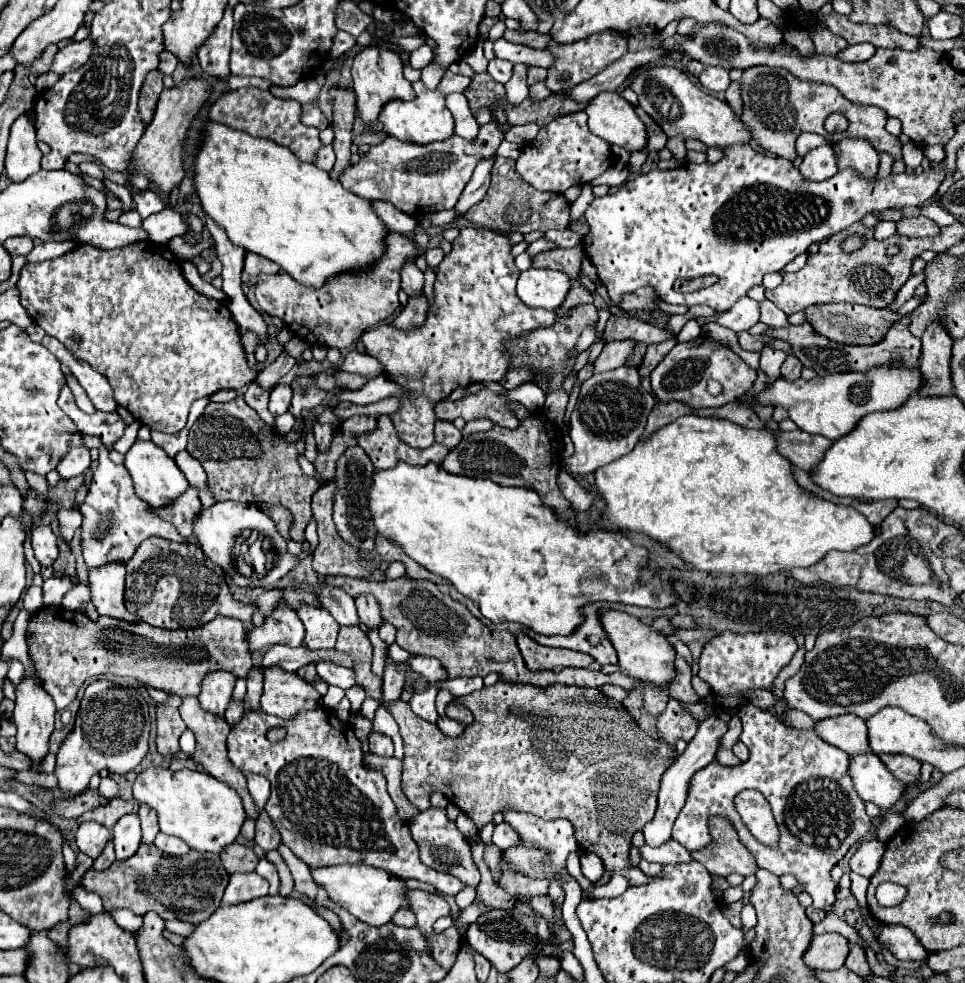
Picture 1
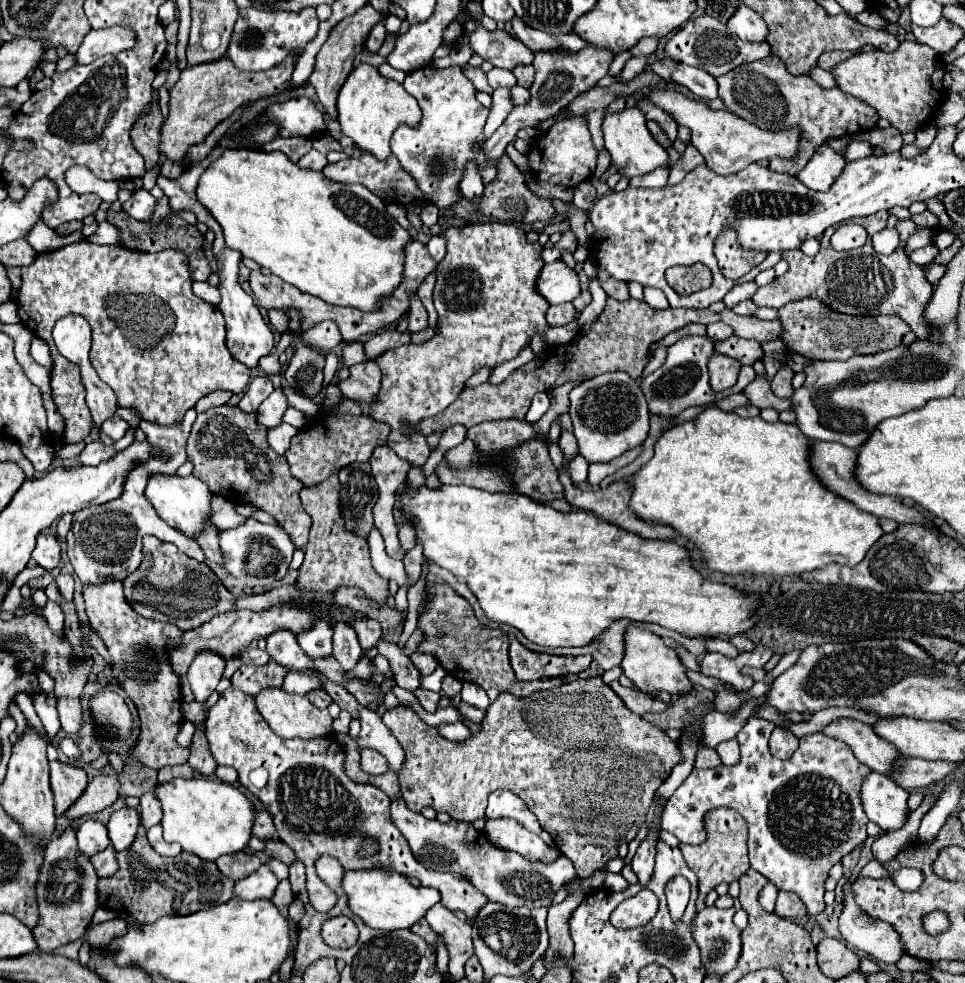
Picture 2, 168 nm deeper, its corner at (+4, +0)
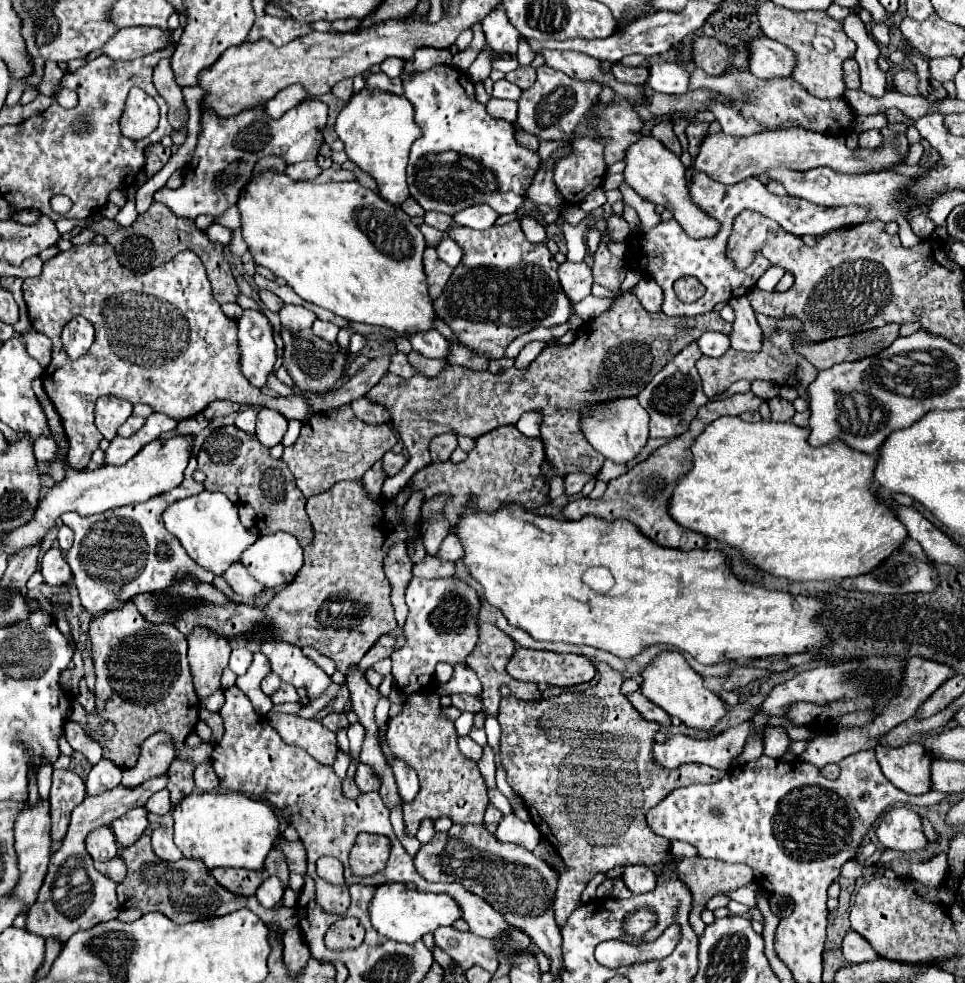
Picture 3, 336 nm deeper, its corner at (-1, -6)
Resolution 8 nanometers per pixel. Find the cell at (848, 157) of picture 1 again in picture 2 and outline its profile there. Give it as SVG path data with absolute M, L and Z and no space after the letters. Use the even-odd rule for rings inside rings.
M853 140L853 142L847 146L845 158L847 158L847 162L851 162L851 160L867 158L867 156L871 156L871 154L873 154L873 150L871 150L869 142L865 142L865 140Z

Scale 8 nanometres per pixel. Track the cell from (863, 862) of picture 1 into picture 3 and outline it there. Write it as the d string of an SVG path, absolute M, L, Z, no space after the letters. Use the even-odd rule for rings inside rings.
M854 930L846 932L842 940L842 952L844 952L844 958L852 964L876 960L876 952L872 950L872 946L868 946L868 942L864 942L864 938L860 938L860 934L856 934Z

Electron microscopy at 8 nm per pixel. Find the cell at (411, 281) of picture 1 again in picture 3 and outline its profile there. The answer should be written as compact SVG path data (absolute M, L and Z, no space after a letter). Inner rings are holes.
M424 330L424 334L412 334L410 344L426 358L446 358L448 340L438 330Z

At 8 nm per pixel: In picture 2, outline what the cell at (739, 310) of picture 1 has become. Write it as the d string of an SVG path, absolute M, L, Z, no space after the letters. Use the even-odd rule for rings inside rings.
M715 322L715 324L709 324L709 326L707 326L707 338L711 338L711 340L721 342L721 340L727 340L731 334L733 334L733 332L731 332L731 328L727 328L727 324Z

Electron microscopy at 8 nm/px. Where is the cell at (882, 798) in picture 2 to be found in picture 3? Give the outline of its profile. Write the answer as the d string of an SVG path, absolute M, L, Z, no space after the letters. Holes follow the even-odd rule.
M906 804L894 806L888 812L884 812L876 828L876 836L882 846L900 852L918 850L926 846L926 838L920 826L920 816Z

